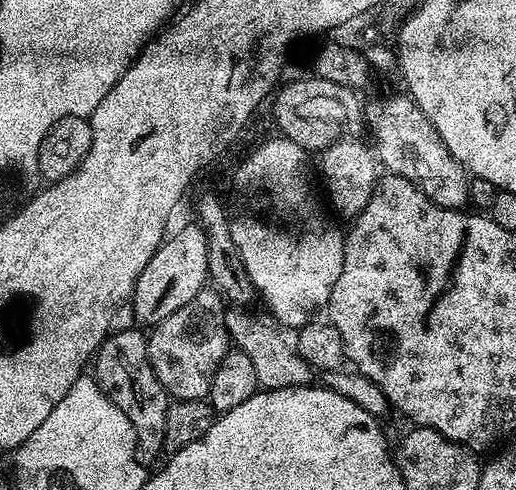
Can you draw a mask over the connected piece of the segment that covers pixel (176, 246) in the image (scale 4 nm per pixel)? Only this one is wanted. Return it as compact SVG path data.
M191 221L188 227L183 227L175 236L164 238L159 248L149 257L149 265L141 269L135 282L135 290L131 292L129 308L135 314L139 323L154 325L162 323L165 317L177 313L181 305L189 305L199 291L208 286L209 276L209 245L207 234L198 222Z

